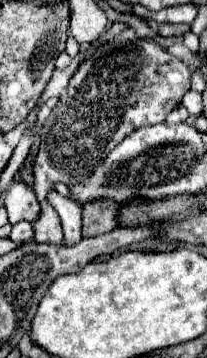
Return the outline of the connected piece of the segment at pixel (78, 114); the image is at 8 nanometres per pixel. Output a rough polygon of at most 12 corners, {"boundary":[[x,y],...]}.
{"boundary":[[156,41],[102,43],[40,129],[34,241],[62,245],[56,183],[86,181],[182,103]]}

